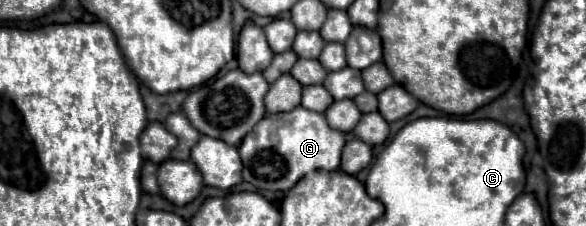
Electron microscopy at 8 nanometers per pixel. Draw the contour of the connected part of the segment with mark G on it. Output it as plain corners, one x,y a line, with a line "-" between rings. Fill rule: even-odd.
303,106
291,112
267,114
257,122
257,126
243,138
239,154
243,160
243,180
259,190
291,190
305,174
315,170
337,170
341,162
341,152
345,146
345,134
333,130
321,112
305,110
-
283,122
283,126
279,126
-
277,134
277,142
273,140

